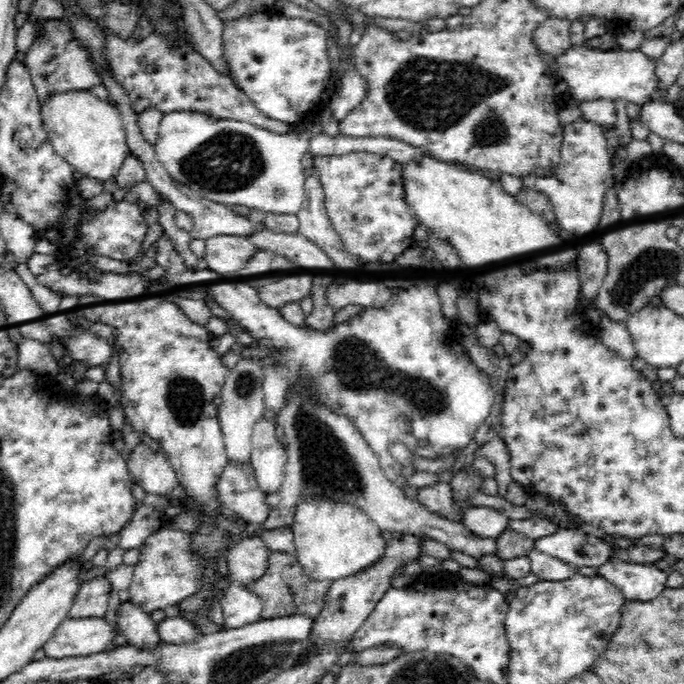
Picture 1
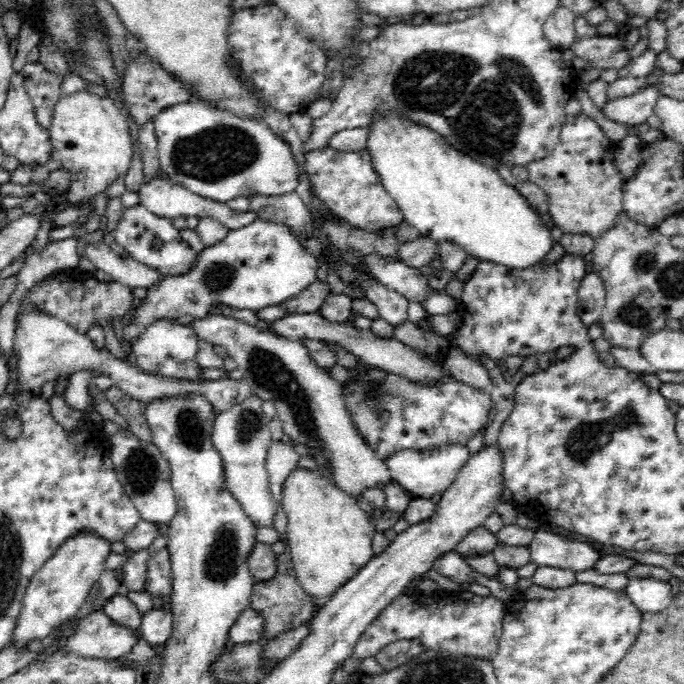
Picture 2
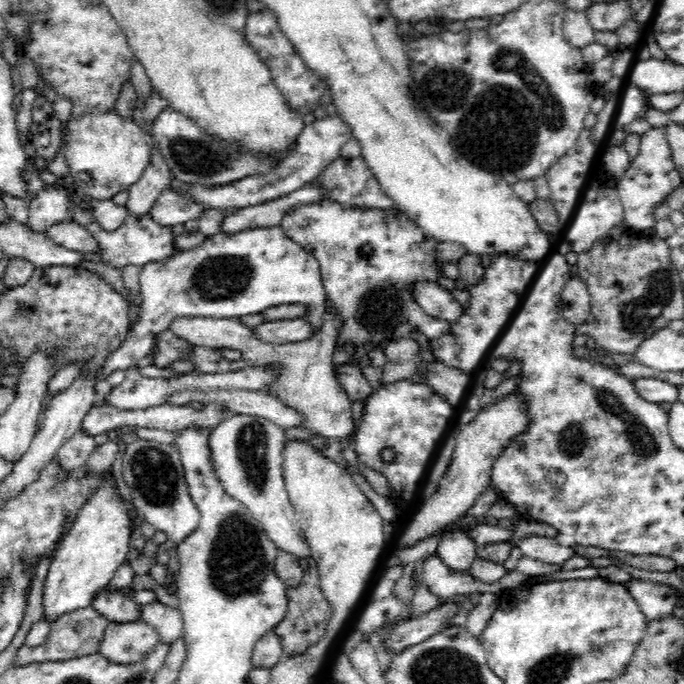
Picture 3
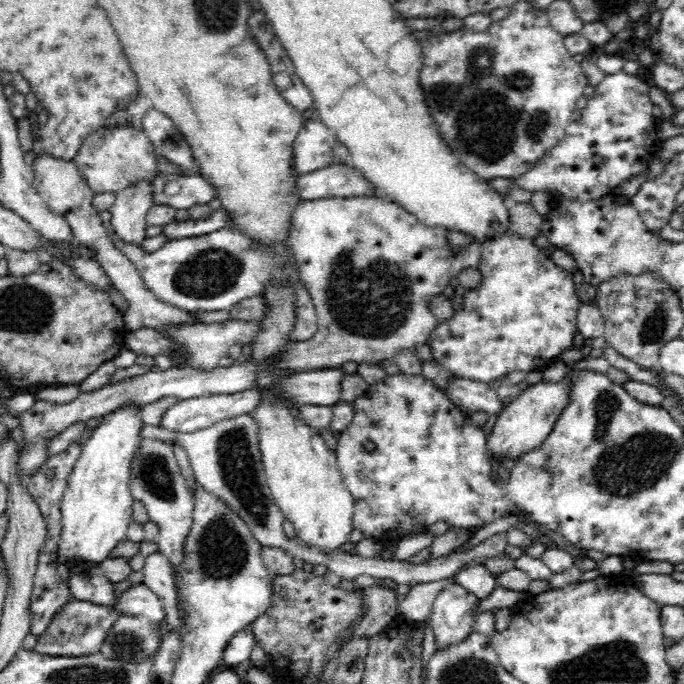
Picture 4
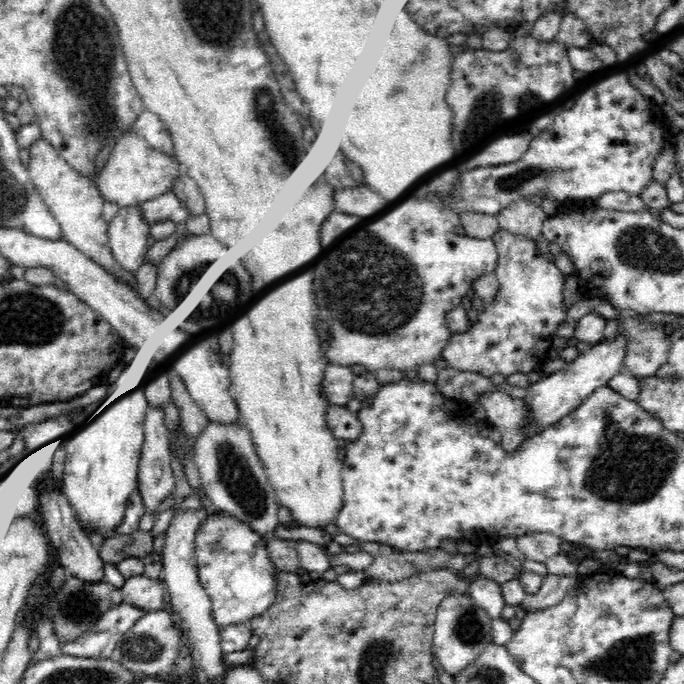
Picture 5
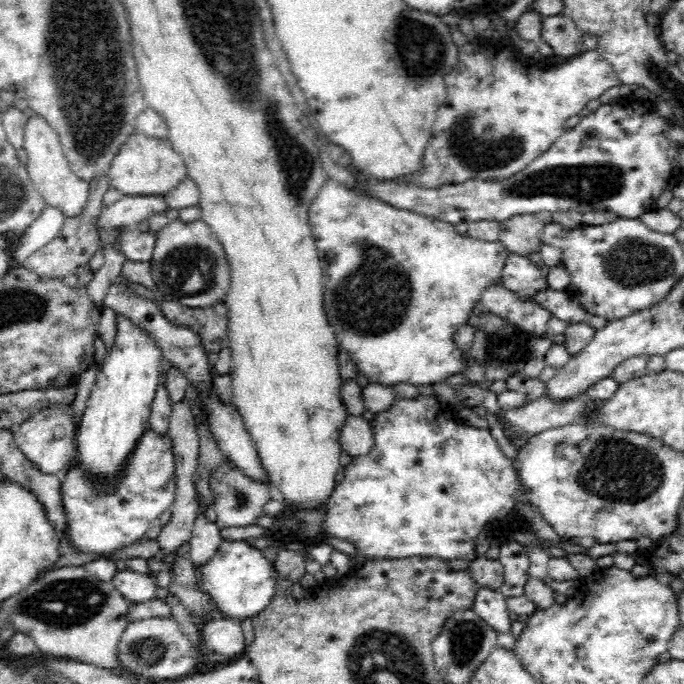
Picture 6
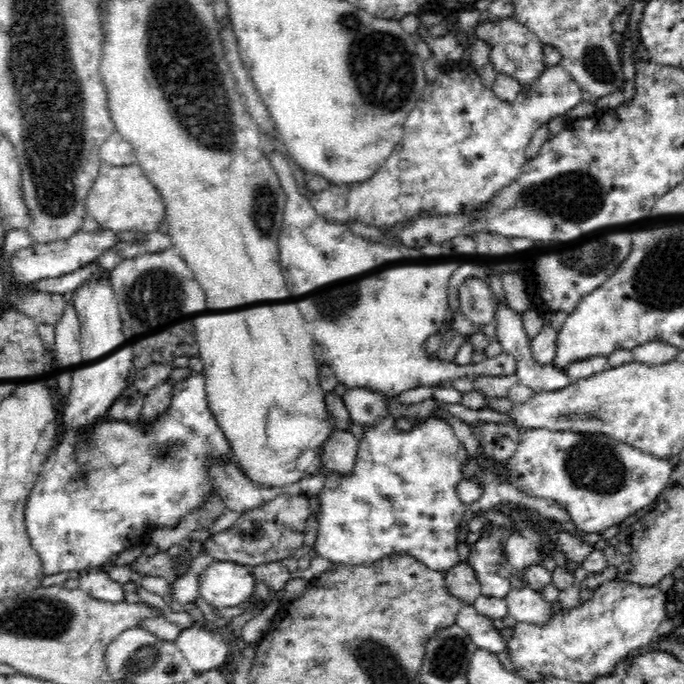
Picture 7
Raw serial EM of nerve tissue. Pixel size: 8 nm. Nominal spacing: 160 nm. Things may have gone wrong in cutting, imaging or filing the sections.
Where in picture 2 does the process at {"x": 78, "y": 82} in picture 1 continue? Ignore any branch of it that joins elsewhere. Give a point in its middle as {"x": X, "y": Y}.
{"x": 44, "y": 89}

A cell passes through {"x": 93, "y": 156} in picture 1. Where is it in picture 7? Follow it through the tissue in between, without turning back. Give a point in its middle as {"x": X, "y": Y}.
{"x": 123, "y": 199}

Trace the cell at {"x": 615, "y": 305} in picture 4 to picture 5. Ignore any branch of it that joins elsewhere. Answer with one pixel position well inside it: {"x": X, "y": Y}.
{"x": 647, "y": 348}

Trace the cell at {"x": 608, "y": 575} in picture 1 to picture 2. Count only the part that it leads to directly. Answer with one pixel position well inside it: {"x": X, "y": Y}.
{"x": 650, "y": 596}

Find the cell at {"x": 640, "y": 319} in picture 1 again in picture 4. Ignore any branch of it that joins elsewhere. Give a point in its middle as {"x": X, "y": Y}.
{"x": 678, "y": 357}

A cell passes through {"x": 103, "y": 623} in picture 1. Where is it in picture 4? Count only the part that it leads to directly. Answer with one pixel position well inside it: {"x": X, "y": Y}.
{"x": 133, "y": 640}

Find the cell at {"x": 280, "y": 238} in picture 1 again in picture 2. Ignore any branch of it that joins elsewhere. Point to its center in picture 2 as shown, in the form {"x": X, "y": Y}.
{"x": 165, "y": 198}

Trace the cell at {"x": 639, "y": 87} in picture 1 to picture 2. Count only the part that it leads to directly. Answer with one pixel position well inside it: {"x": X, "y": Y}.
{"x": 605, "y": 52}

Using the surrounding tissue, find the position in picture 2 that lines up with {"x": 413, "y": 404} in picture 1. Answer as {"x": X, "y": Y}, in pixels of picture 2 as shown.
{"x": 415, "y": 417}

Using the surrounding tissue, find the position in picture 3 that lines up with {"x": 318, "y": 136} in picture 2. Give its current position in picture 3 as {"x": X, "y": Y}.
{"x": 325, "y": 139}

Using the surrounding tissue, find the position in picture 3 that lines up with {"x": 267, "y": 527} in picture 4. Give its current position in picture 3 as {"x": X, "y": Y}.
{"x": 282, "y": 534}

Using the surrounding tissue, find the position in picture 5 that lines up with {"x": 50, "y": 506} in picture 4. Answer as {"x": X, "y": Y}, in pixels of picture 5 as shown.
{"x": 52, "y": 502}

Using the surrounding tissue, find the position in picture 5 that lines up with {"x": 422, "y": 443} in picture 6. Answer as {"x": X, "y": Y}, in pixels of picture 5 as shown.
{"x": 421, "y": 439}

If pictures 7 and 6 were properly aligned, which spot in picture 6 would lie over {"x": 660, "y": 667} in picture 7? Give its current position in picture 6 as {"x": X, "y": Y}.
{"x": 680, "y": 669}

